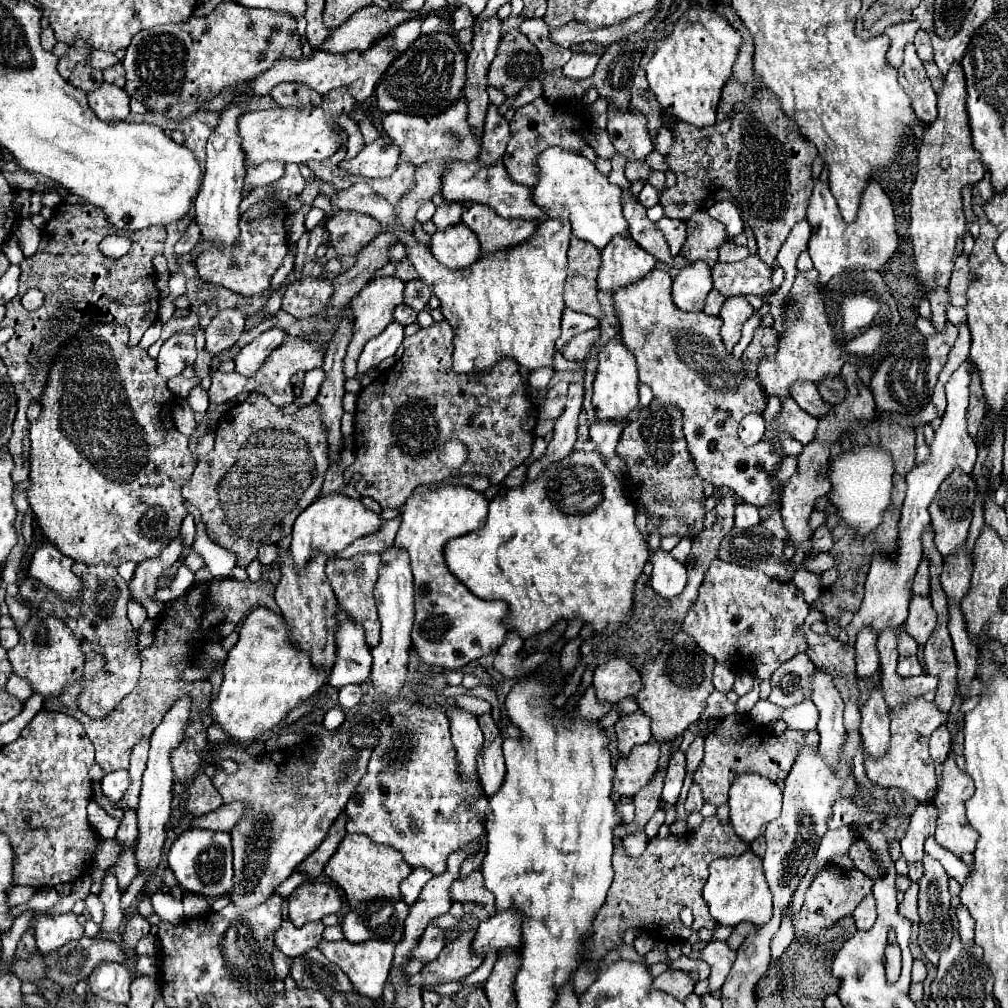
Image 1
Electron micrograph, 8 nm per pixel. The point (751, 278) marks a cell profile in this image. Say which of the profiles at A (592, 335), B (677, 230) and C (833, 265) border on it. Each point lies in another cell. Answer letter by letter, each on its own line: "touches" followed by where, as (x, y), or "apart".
A: apart
B: apart
C: apart

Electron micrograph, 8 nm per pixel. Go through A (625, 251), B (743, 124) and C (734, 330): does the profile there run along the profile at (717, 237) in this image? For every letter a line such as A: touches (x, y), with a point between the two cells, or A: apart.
A: apart
B: touches (694, 212)
C: apart

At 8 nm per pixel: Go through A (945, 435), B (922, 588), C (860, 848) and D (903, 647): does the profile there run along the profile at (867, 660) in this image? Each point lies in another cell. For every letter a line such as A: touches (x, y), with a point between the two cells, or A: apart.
A: touches (865, 628)
B: apart
C: apart
D: apart

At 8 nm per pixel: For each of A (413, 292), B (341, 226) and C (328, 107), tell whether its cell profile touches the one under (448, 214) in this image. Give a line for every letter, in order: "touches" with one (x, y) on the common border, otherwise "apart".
A: apart
B: apart
C: apart

